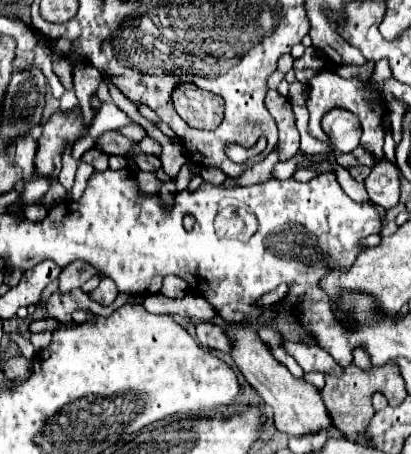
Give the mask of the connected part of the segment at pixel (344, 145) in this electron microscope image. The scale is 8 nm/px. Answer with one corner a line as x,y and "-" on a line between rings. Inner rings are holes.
332,108
326,112
322,128
334,150
340,153
350,153
360,144
360,120
344,118
344,108

